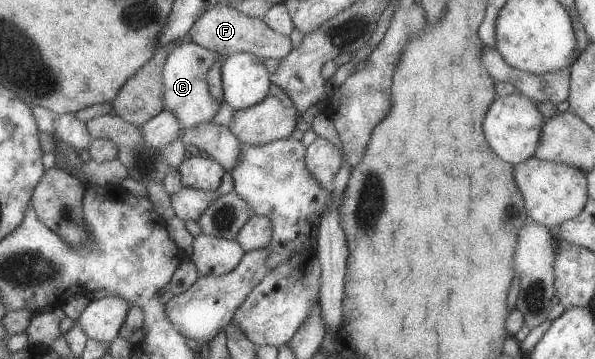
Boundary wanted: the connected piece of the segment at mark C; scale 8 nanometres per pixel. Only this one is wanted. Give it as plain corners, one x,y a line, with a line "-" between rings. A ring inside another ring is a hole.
192,41
180,42
171,52
166,54
162,68
162,100
164,110
172,112
180,128
192,128
210,122
220,108
210,96
206,82
208,69
218,60
218,55

